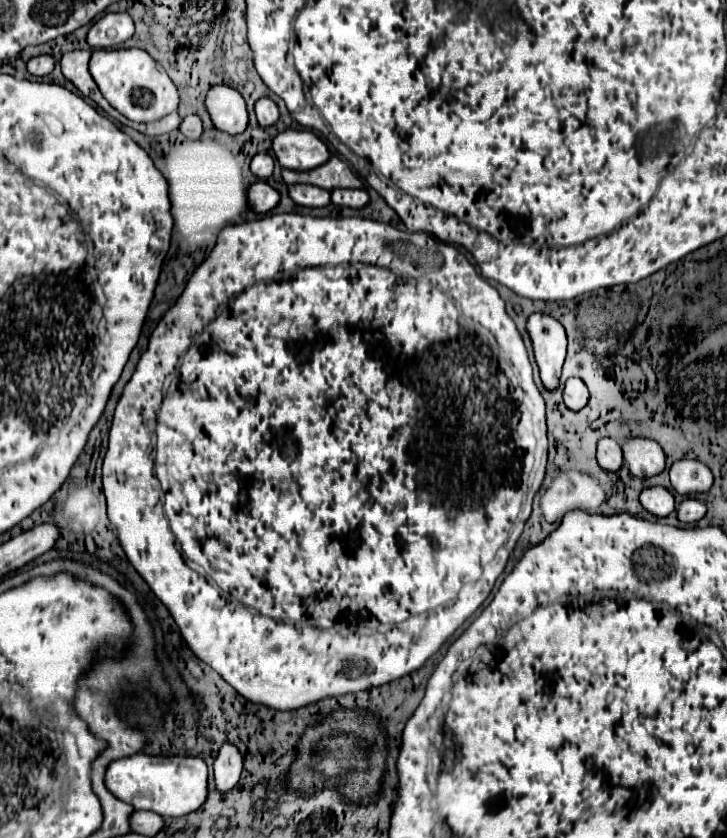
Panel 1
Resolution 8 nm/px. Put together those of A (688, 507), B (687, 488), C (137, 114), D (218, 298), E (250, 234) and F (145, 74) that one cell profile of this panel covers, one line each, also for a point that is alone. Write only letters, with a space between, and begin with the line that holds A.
A
B
C F
D E

